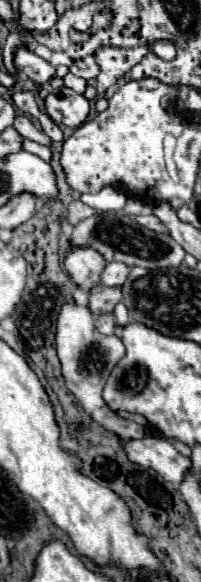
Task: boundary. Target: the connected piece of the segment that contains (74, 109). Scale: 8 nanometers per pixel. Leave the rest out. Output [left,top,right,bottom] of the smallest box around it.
[45,88,91,128]

